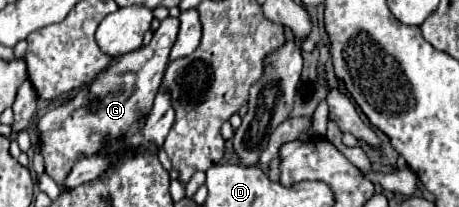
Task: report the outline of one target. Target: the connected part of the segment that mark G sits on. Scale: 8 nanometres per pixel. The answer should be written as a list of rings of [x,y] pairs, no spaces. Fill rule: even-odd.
[[[177,17],[163,19],[147,47],[117,57],[115,63],[109,65],[95,79],[95,83],[83,89],[75,99],[47,111],[39,119],[39,131],[43,133],[45,171],[59,183],[61,189],[67,169],[71,169],[71,165],[79,157],[99,153],[107,137],[125,135],[131,129],[131,125],[137,121],[141,111],[149,113],[169,61],[169,51],[177,39],[177,31],[179,31]]]

